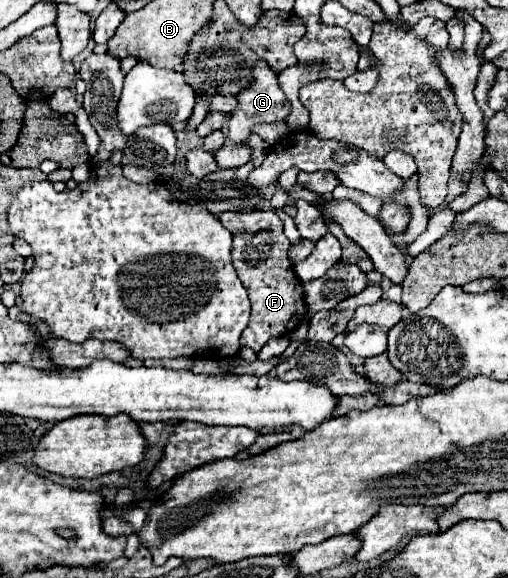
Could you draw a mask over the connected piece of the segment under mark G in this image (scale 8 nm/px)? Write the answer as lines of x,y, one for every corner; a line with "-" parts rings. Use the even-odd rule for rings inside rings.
256,61
256,67
252,69
252,81
246,89
242,89
236,95
236,101
238,101
238,105
228,119
228,139
232,143
244,143
252,133
252,125
284,121
290,113
288,99
284,97
284,91
278,85
278,75
270,69
270,65
266,61

